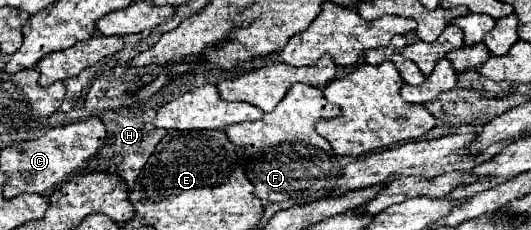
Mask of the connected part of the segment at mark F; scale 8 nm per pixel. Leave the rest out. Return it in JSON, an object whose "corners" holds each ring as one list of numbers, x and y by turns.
{"corners":[[296,83,272,113,258,121,236,123,226,129,228,139,236,147,236,155,254,185,254,195,266,201,282,199,320,199,334,187,338,179,336,155,326,139,322,139,314,125,322,119,340,117,340,107,326,101,322,89]]}

